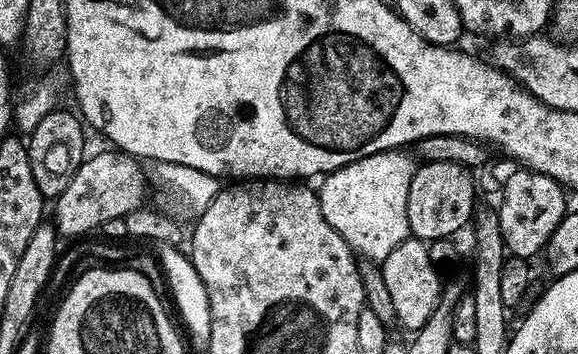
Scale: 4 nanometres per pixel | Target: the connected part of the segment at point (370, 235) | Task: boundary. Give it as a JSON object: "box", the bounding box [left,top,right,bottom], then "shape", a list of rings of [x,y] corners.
{"box":[318,151,418,263],"shape":[[[408,151],[375,153],[343,165],[319,182],[318,196],[326,223],[361,258],[382,263],[398,243],[409,240],[406,203],[410,179],[414,179],[418,168],[414,157],[413,161]]]}

